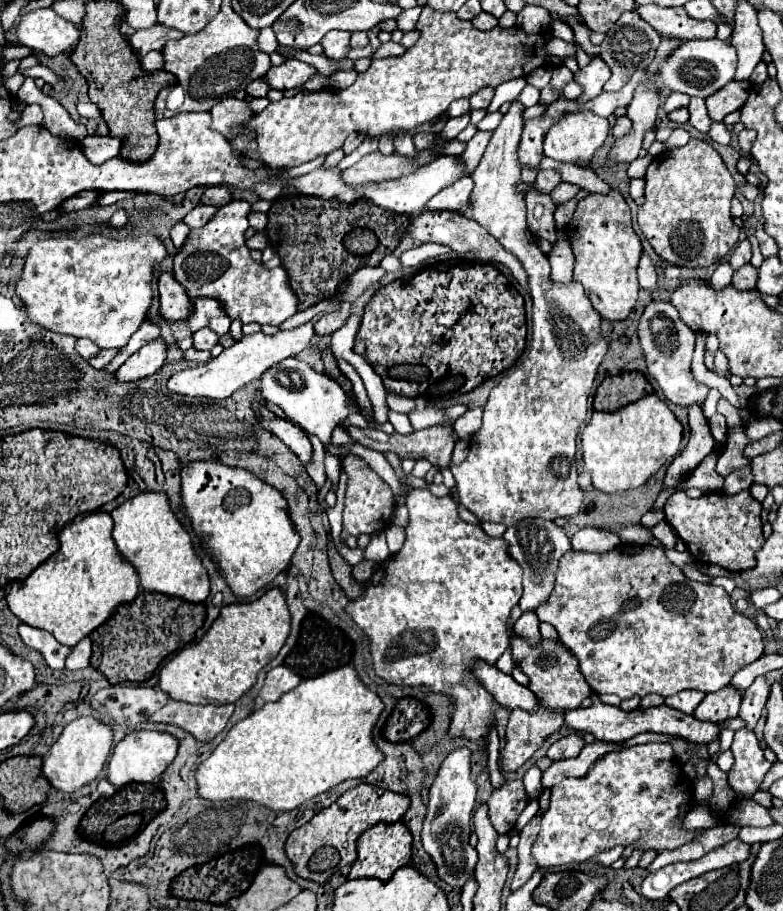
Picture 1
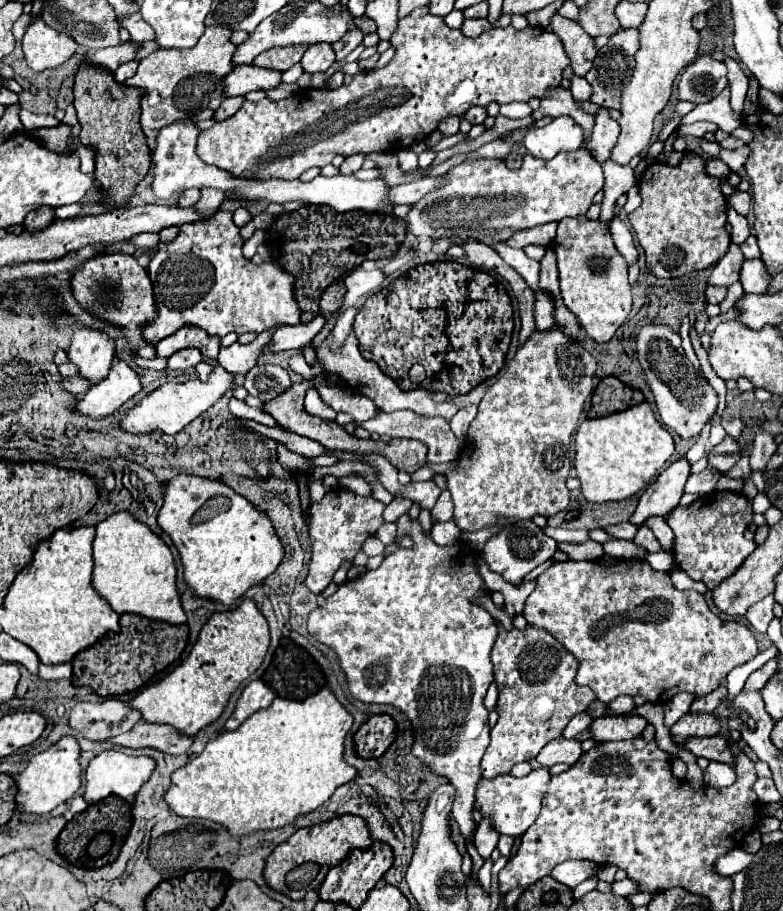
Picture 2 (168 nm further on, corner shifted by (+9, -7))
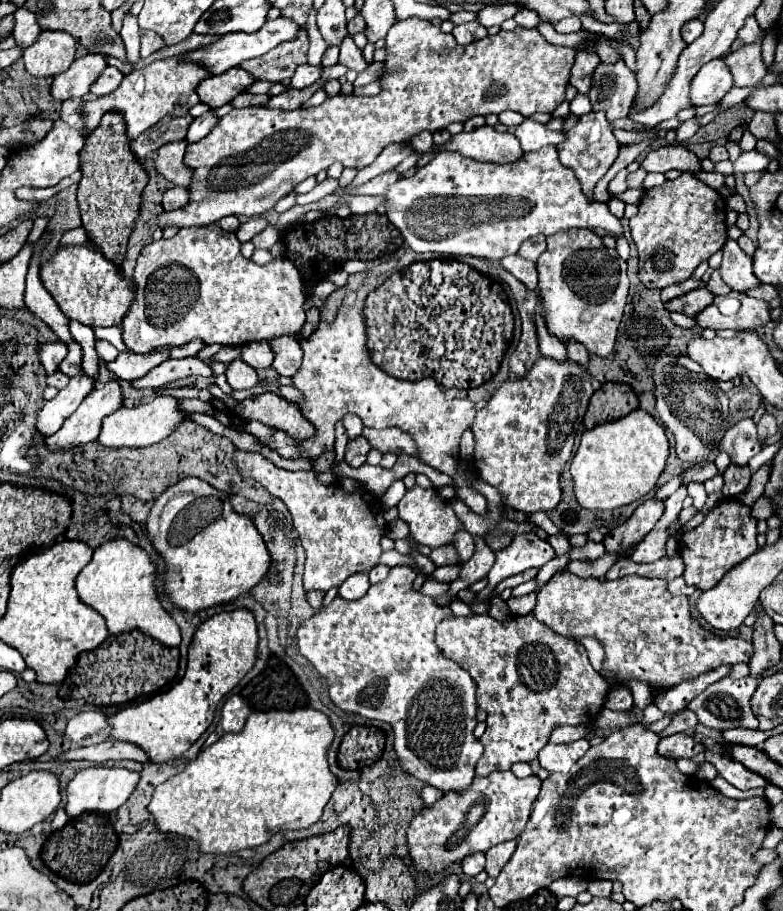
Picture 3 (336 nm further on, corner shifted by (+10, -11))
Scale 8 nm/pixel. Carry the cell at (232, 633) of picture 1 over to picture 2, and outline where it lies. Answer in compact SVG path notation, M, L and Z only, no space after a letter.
M244 599L236 609L214 613L200 629L198 641L186 661L172 669L164 679L142 689L128 705L140 711L146 723L172 725L180 735L192 737L220 717L230 695L262 663L270 645L270 631L264 615L252 599Z

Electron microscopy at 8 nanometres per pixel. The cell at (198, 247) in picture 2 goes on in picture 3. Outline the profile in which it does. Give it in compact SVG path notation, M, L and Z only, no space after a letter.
M217 223L209 227L179 229L173 239L149 243L133 271L137 283L135 299L123 321L123 339L133 353L149 353L163 345L185 345L191 339L203 339L207 345L245 345L251 341L295 335L305 323L303 281L297 267L283 257L275 257L269 267L259 267L241 255L241 243L235 233L223 231Z

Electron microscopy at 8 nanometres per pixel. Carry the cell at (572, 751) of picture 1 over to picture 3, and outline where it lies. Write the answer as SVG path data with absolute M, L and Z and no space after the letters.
M581 739L581 741L573 741L573 743L565 743L565 745L553 745L549 743L545 749L541 749L539 753L539 763L543 769L547 771L569 771L589 749L591 745Z

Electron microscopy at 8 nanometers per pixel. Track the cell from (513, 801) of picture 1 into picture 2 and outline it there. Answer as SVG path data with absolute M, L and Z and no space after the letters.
M482 819L482 823L478 825L478 829L474 833L474 847L476 847L476 851L480 853L482 859L490 857L490 853L494 851L496 843L498 843L498 837L500 835L494 835L490 831L490 827L486 827L486 819Z

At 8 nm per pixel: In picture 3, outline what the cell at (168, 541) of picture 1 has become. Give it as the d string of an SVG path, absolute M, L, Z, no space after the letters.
M123 537L109 539L95 549L93 559L79 573L77 593L81 599L85 599L87 605L91 605L105 617L109 633L119 635L123 631L139 629L145 635L151 635L153 639L165 643L167 647L177 647L181 643L181 633L175 619L163 609L159 601L155 571L155 563L145 549L133 545Z

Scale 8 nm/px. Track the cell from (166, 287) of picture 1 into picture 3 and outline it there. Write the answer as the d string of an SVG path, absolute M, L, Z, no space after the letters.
M95 247L57 249L51 261L41 269L41 281L69 319L91 327L113 327L111 323L121 325L129 313L129 303L133 303L133 279L125 277L121 269Z

